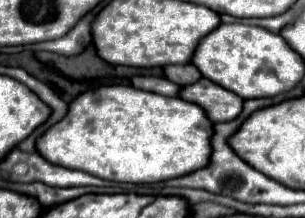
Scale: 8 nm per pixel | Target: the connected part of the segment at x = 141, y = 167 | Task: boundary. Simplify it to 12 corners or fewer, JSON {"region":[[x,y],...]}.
{"region":[[102,86],[38,138],[48,162],[154,184],[208,162],[192,102]]}

